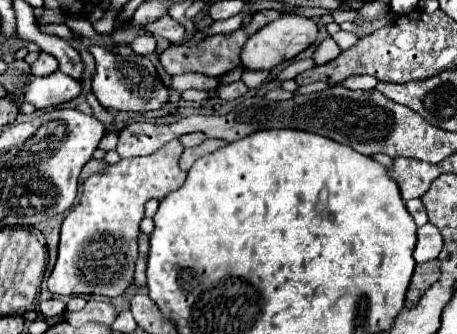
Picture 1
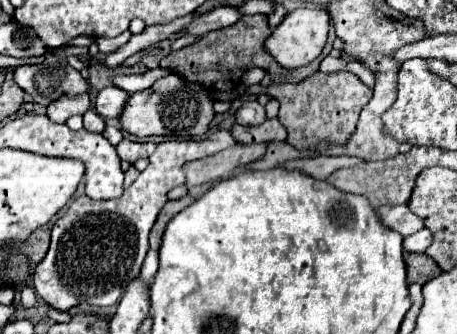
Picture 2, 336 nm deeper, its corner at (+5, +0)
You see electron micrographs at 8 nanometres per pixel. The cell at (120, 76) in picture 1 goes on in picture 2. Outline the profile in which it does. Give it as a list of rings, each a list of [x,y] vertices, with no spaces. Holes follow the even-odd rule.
[[[169,75],[155,81],[153,87],[149,89],[131,93],[119,115],[119,123],[127,133],[135,137],[147,137],[147,135],[199,137],[209,129],[209,123],[215,115],[211,103],[213,103],[211,93],[195,93],[177,75]]]

